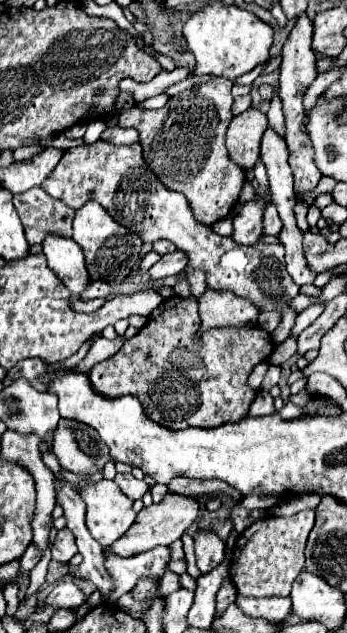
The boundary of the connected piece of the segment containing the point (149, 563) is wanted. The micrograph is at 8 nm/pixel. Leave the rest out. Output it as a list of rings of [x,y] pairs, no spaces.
[[[169,547],[149,549],[145,553],[137,553],[133,557],[121,557],[115,553],[103,553],[105,569],[109,571],[113,589],[107,595],[109,603],[117,603],[117,599],[133,589],[139,577],[161,579],[165,563],[169,563]]]

